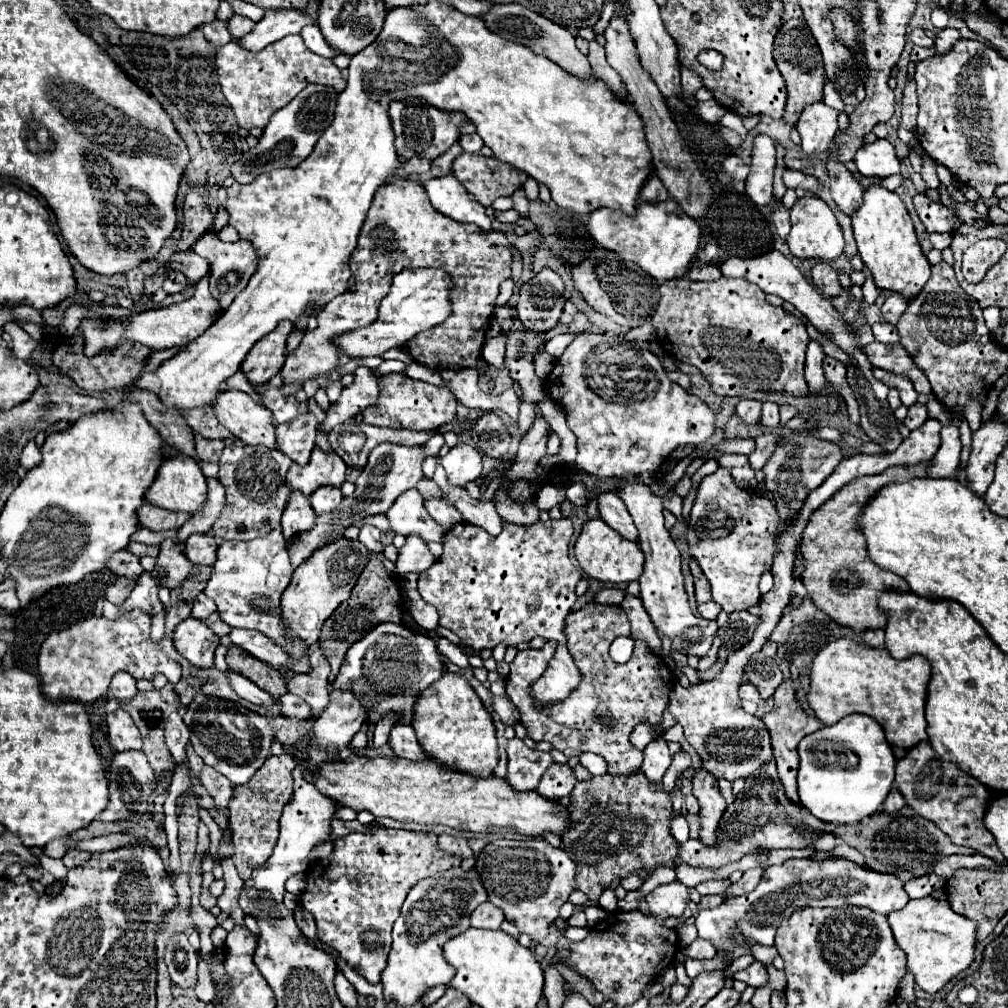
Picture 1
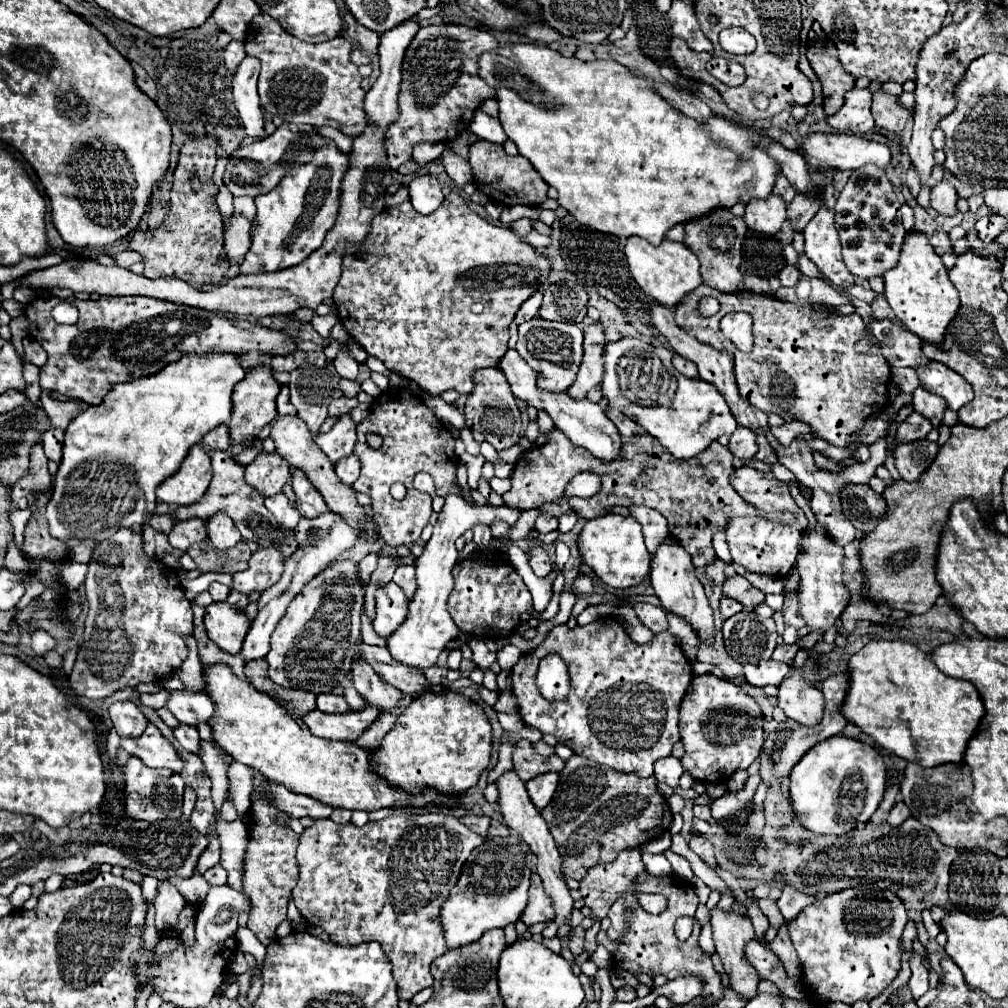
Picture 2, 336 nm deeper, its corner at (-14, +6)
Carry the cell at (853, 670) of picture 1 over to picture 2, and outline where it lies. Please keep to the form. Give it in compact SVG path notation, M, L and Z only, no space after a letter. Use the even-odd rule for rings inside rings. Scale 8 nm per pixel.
M870 641L850 659L850 689L842 705L844 717L870 735L882 749L922 767L960 763L968 741L976 735L980 719L986 715L976 687L962 679L946 677L936 669L932 657L906 641Z

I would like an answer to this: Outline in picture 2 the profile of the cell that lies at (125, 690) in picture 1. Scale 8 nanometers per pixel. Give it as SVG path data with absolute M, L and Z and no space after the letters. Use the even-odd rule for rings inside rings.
M118 701L110 707L110 719L120 737L140 737L148 725L142 711L132 701Z

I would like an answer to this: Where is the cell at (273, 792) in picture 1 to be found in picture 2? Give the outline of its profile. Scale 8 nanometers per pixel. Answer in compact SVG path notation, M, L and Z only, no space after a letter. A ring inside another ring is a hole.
M262 793L254 795L254 803L250 809L250 817L254 825L250 827L250 843L244 855L244 891L252 899L252 911L248 917L248 929L258 935L260 941L272 941L276 935L276 927L286 919L286 907L292 895L292 889L298 881L298 863L296 863L296 847L298 835L282 825L282 819L290 819L278 809L266 803Z

